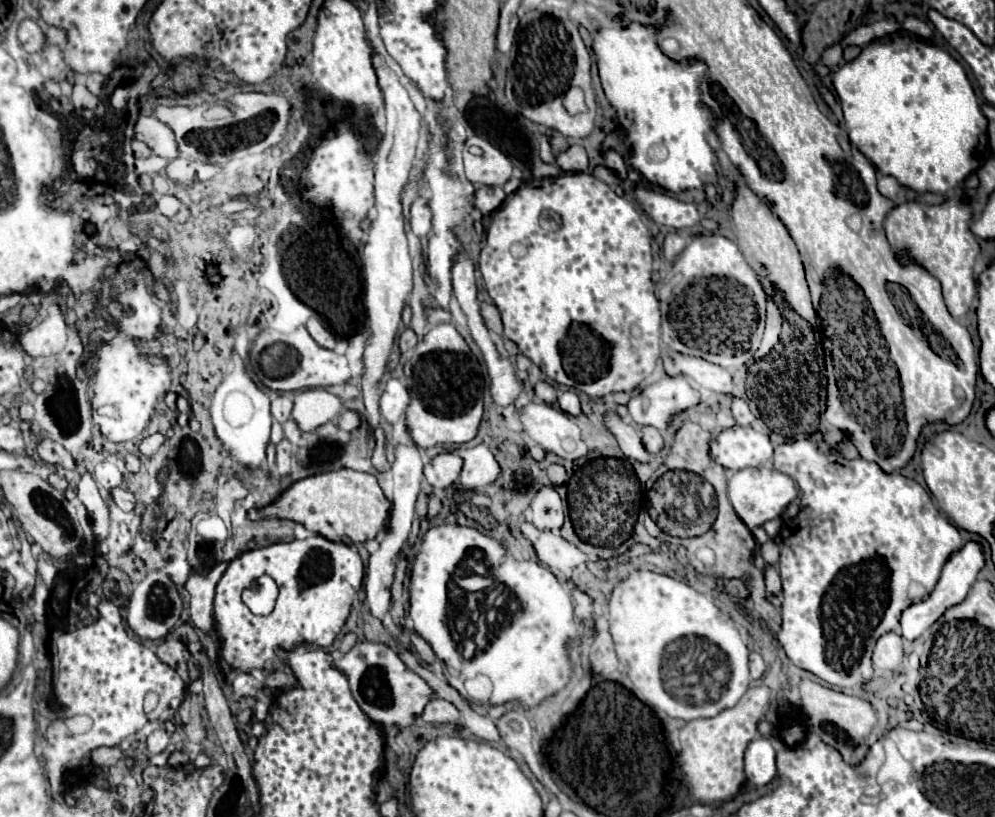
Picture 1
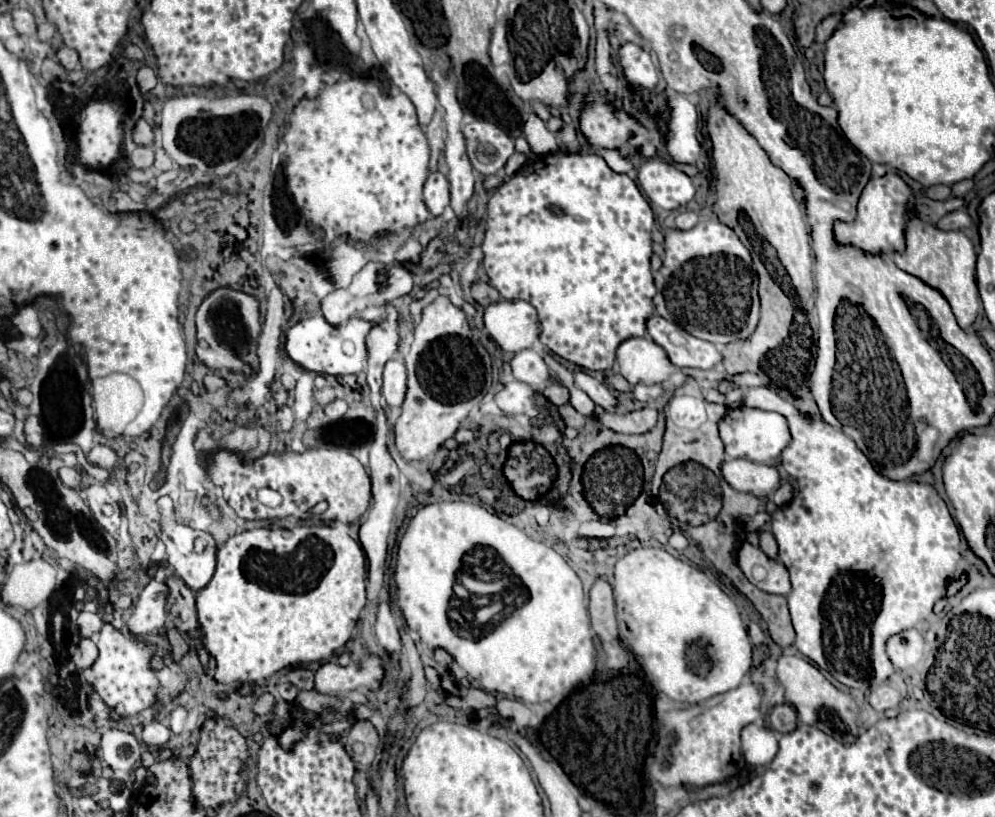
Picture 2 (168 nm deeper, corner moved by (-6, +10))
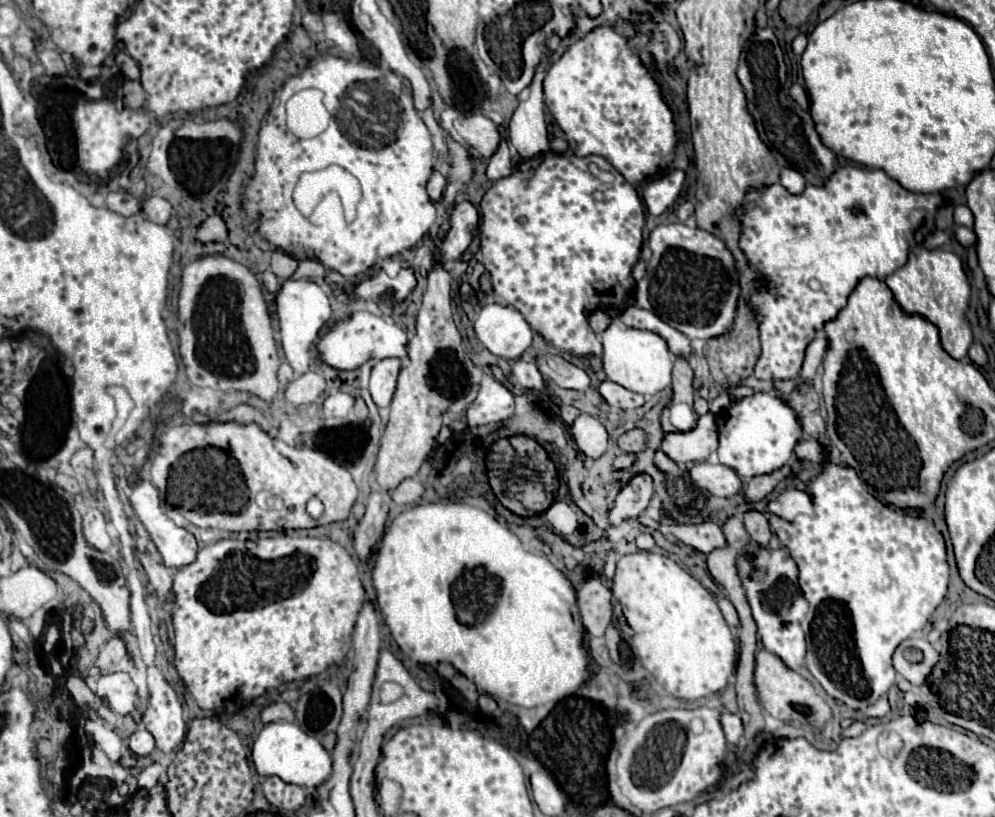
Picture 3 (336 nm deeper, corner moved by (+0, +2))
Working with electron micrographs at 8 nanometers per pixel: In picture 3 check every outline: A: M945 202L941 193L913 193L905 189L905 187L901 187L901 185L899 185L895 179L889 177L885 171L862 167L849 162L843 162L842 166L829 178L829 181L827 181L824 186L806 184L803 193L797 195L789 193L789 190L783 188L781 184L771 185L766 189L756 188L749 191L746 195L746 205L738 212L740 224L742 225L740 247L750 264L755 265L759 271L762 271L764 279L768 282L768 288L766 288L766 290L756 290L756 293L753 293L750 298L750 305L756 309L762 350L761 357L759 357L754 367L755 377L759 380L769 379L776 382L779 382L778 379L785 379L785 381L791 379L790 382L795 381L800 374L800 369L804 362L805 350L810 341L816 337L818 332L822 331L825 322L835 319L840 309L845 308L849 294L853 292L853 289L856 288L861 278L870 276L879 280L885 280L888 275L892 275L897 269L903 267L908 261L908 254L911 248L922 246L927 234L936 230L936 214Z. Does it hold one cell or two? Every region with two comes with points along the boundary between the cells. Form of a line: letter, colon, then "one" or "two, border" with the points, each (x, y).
A: one

